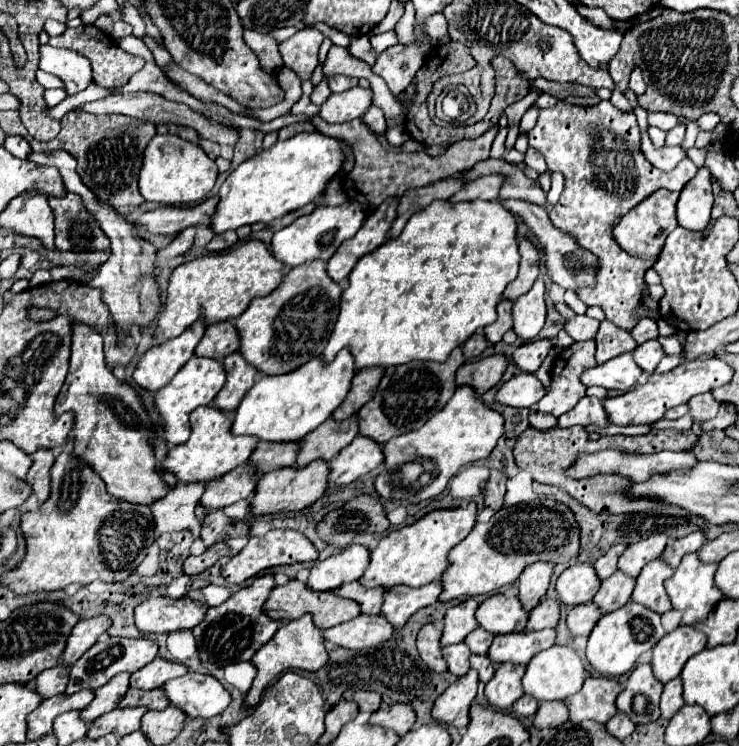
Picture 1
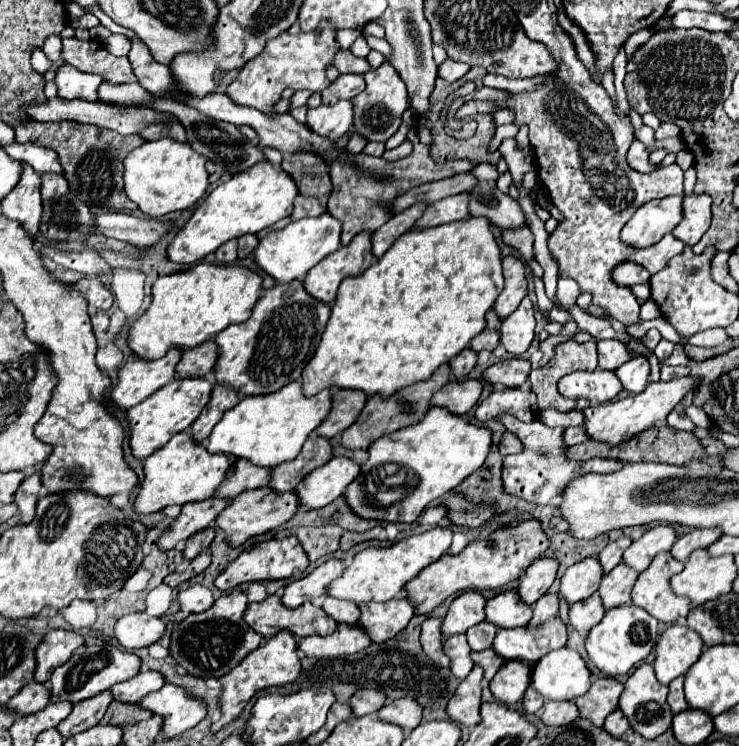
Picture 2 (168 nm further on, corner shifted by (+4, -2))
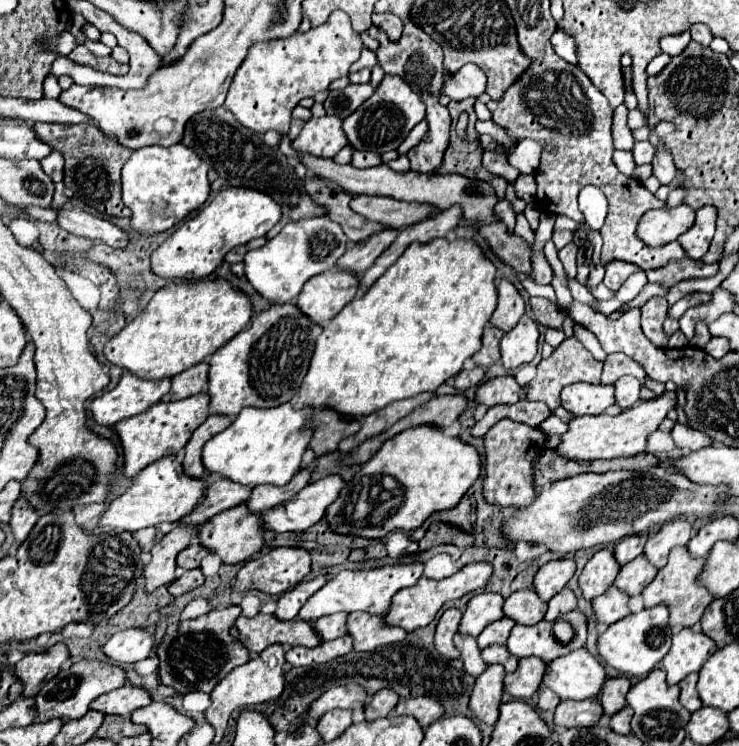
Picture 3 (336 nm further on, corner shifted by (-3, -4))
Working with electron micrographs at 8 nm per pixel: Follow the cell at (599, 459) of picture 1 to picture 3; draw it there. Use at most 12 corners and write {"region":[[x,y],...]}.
{"region":[[501,419],[487,431],[483,497],[525,507],[545,435]]}

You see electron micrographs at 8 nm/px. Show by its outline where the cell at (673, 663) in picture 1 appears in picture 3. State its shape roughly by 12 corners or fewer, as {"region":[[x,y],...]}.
{"region":[[693,629],[677,631],[663,659],[667,683],[697,673],[715,641]]}

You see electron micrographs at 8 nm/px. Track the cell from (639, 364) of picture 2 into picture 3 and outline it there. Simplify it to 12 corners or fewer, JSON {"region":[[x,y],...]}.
{"region":[[623,377],[615,383],[615,405],[639,405],[639,381]]}

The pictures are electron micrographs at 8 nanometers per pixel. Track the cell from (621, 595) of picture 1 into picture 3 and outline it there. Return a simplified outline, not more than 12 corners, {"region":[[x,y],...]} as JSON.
{"region":[[645,555],[621,567],[615,587],[639,595],[657,575]]}

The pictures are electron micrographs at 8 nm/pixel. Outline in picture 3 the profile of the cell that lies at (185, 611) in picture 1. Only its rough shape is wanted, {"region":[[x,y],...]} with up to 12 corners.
{"region":[[145,629],[119,631],[101,647],[111,663],[149,657]]}

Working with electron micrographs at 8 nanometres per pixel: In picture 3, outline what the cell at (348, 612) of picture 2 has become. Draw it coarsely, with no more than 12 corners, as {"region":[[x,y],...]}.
{"region":[[327,615],[313,623],[321,641],[333,641],[347,633],[347,615]]}

